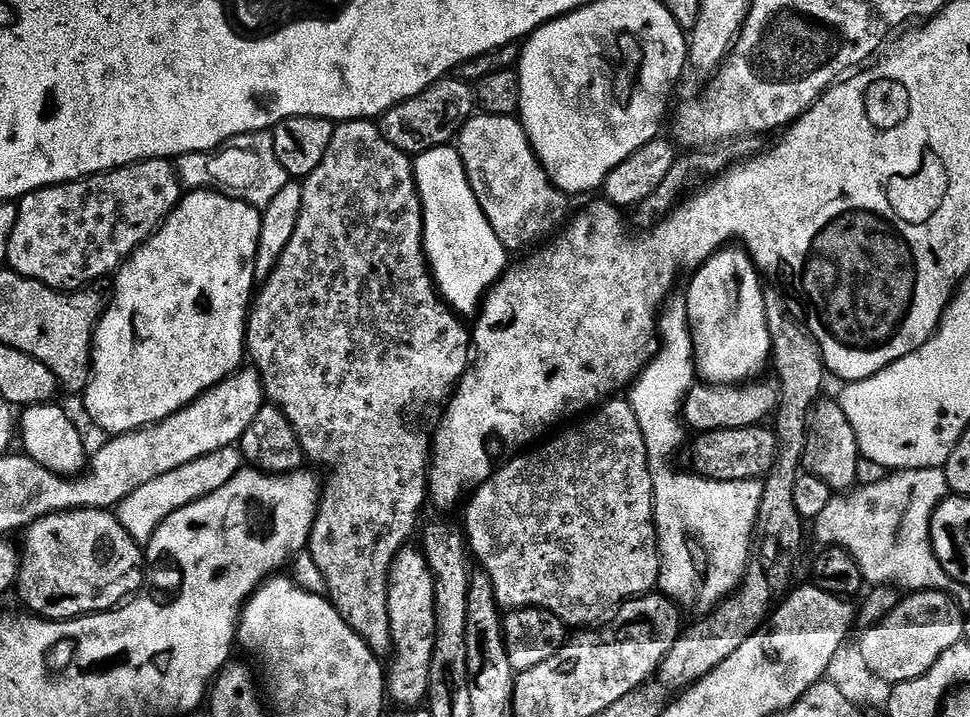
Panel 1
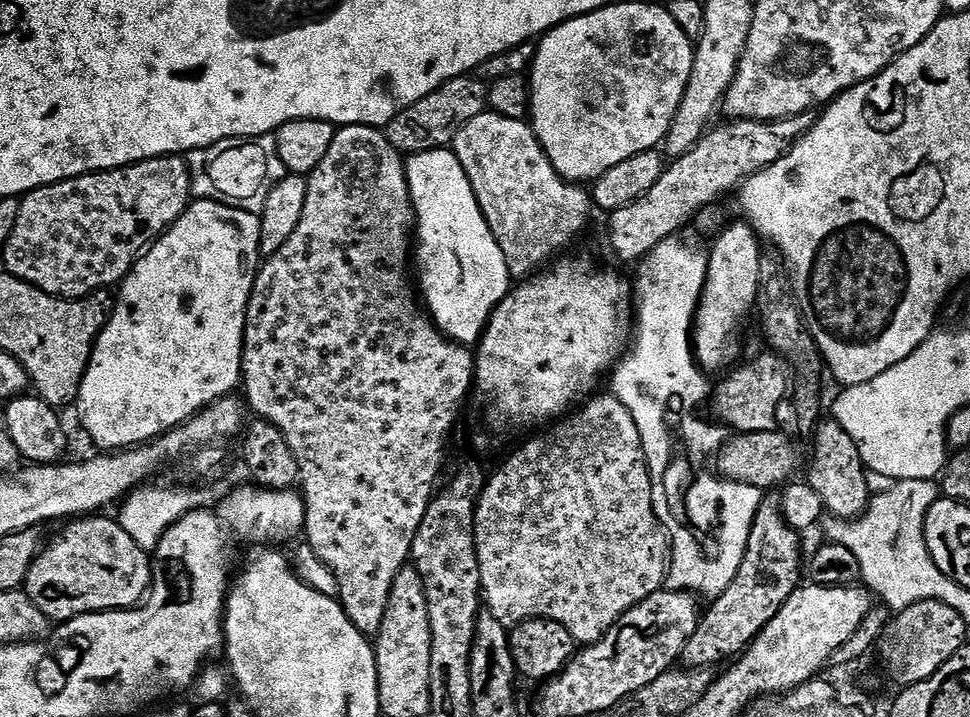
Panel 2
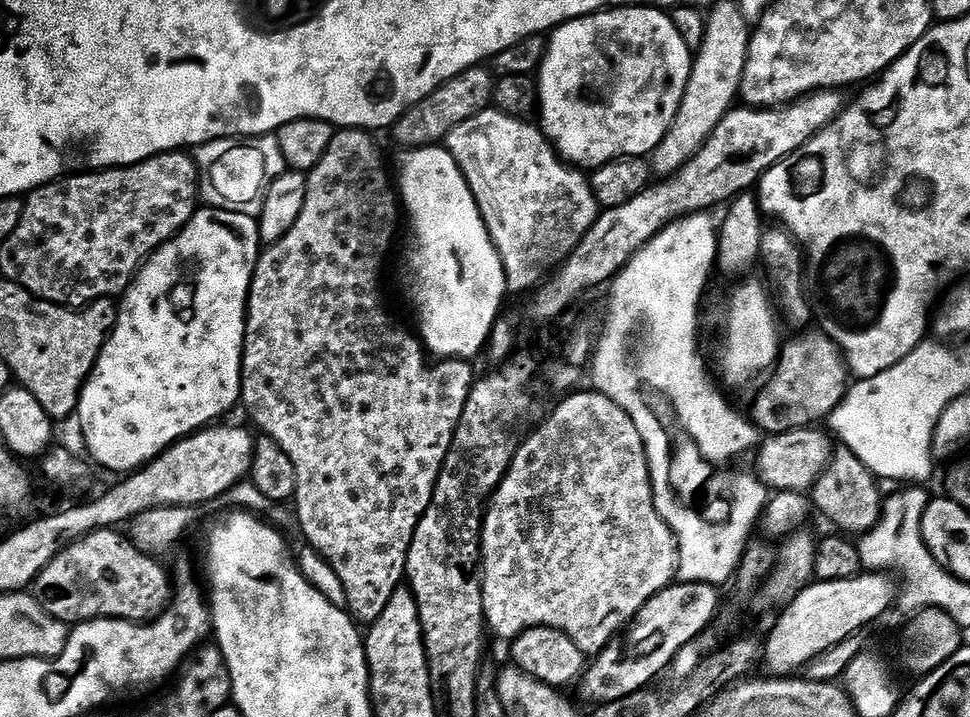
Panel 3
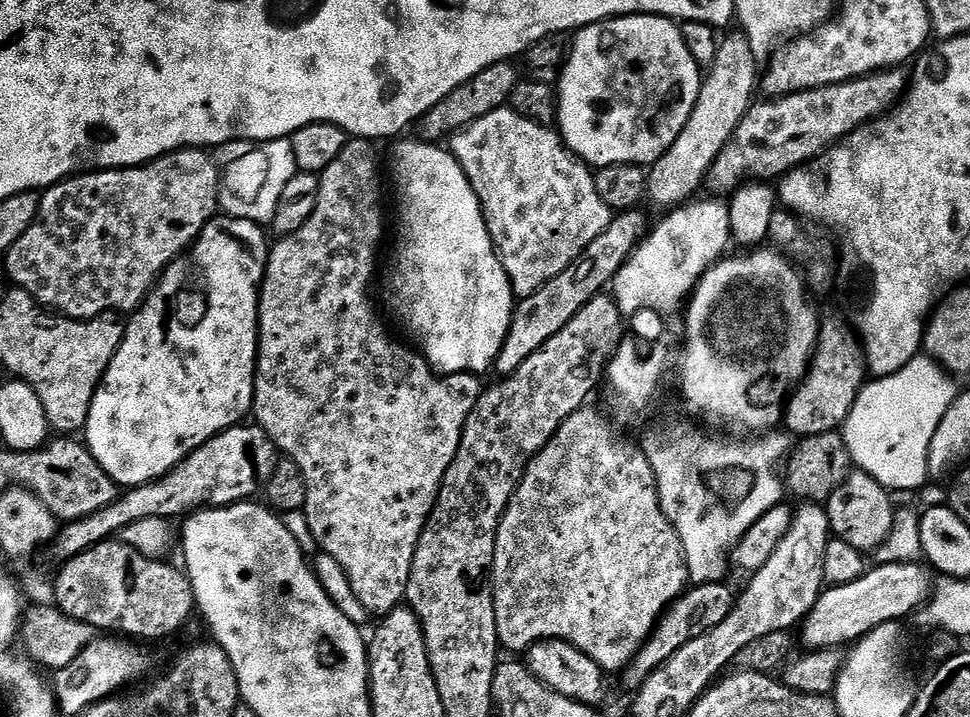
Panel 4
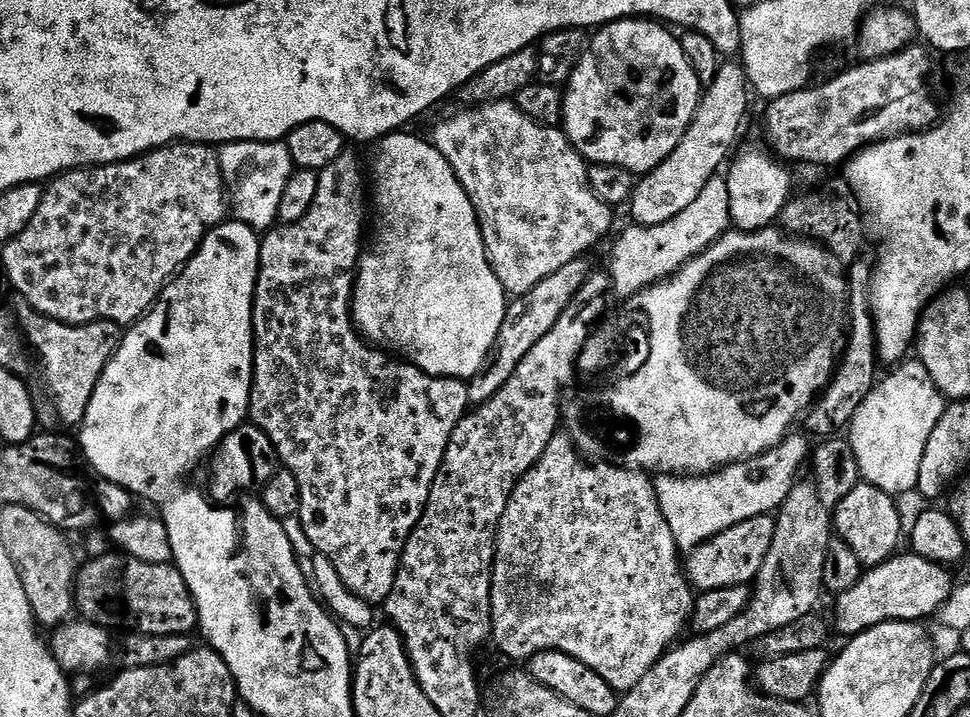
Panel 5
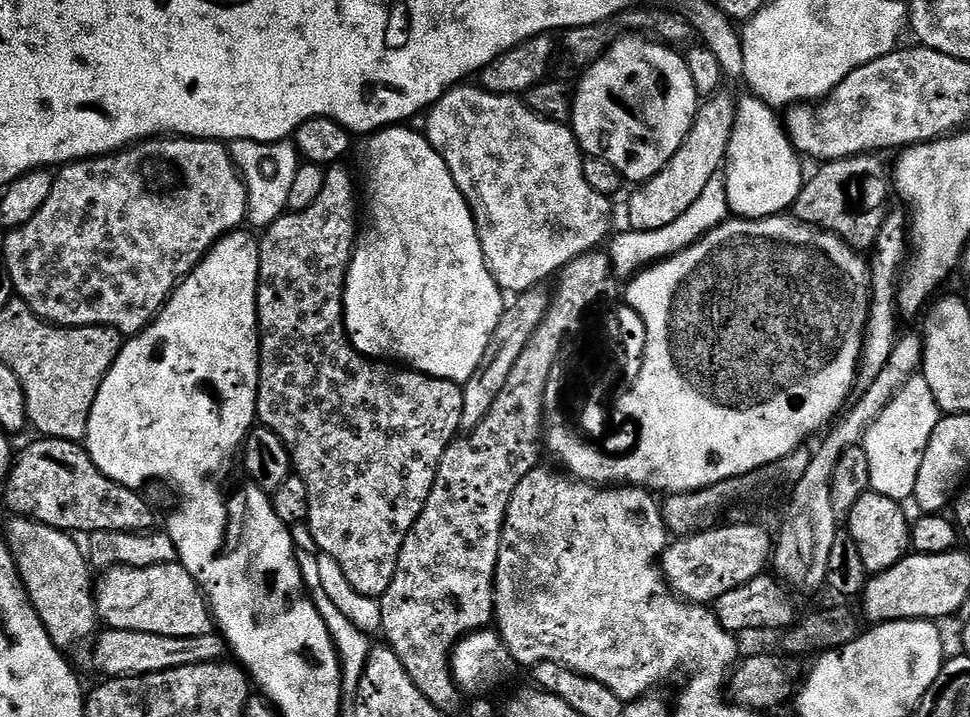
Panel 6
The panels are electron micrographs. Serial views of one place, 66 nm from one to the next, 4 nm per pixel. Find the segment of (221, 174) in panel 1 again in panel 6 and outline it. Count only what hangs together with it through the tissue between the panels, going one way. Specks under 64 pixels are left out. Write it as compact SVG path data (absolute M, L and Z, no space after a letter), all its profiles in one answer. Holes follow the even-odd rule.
M234 140L231 141L230 151L232 161L240 171L248 191L247 223L253 224L253 229L270 227L280 215L283 217L288 212L290 185L294 182L294 174L298 167L295 143L288 140L277 140L274 144L257 140Z

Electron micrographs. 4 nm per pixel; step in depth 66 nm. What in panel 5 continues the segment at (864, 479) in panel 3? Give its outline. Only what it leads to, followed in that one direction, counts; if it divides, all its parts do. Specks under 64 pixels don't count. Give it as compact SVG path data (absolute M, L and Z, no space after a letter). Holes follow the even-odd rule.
M858 483L842 502L831 513L834 532L839 539L854 550L858 562L865 570L876 568L897 555L900 535L904 532L904 524L900 521L900 508L896 505L897 497L890 492L878 490L873 484Z

